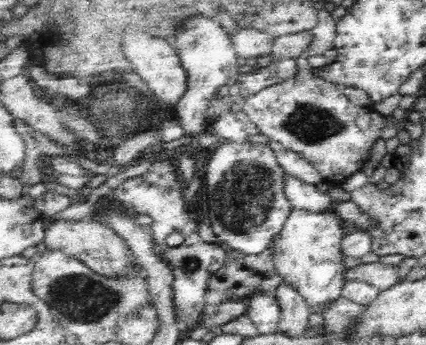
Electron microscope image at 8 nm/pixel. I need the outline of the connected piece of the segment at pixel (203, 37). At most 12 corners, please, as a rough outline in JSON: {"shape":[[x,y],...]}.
{"shape":[[214,17],[177,29],[187,89],[173,107],[184,134],[210,130],[209,101],[239,65]]}

